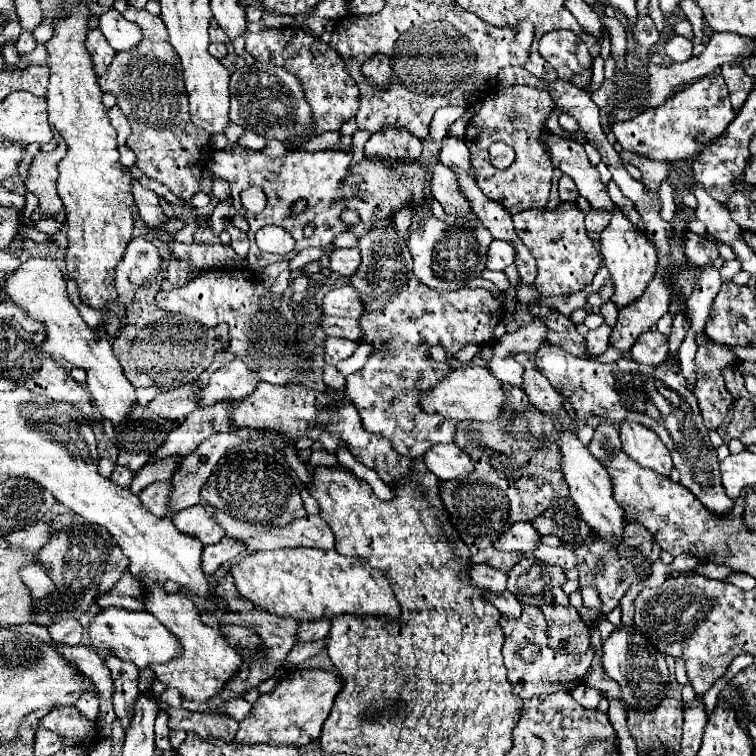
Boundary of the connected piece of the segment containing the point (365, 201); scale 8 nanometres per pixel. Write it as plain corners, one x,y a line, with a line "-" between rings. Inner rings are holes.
223,150
223,152
213,154
207,168
213,172
215,178
229,182
233,208
237,212
245,212
245,218
251,226
247,232
249,242
251,242
251,250
247,256
249,270
259,272
271,264
271,254
259,250
255,244
255,232
267,224
281,226
283,230
291,232
293,238
297,240
295,250
293,250
297,254
299,250
309,248
309,246
329,246
339,232
353,232
357,238
367,234
367,220
371,220
371,216
375,214
373,210
379,208
379,204
395,204
395,212
399,212
401,208
405,208
409,204
409,198
413,196
413,200
417,202
417,210
423,208
421,206
423,204
423,166
419,160
411,162
407,166
407,162
389,164
385,160
363,158
353,168
353,172
349,172
349,162
351,162
351,152
337,152
337,150
287,152
281,158
281,166
279,166
279,158
271,158
263,152
231,154
231,152
-
249,186
263,188
263,192
267,196
265,212
251,214
243,208
239,194
241,194
241,190
245,190
-
299,198
307,200
307,210
300,213
297,218
289,218
289,206
293,202
297,202
-
343,210
355,210
359,214
361,222
357,226
339,226
339,216
-
307,224
315,228
311,238
303,236
303,228

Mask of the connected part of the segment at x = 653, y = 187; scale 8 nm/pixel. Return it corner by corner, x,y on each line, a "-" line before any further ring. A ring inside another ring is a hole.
627,150
620,151
620,157
625,162
631,162
633,166
637,166
641,170
641,184
647,188
647,192
653,196
653,198
659,198
659,186
663,182
667,182
669,178
669,172
675,168
673,164
667,164
667,162
651,162
643,156
637,156
637,154
631,154

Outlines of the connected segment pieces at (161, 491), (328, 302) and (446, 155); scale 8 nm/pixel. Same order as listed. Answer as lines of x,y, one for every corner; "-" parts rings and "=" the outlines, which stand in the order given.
171,482
147,486
143,492
139,492
141,506
151,510
151,514
155,514
159,518
173,516
173,512
167,512
167,492
171,492
=
347,286
325,292
321,310
329,316
347,316
347,318
363,316
363,308
359,304
359,296
355,296
355,288
=
447,136
443,140
443,146
441,146
441,152
439,152
439,158
445,166
459,166
459,168
467,168
471,172
471,166
469,166
469,152
467,152
467,146
461,138
455,138
455,136

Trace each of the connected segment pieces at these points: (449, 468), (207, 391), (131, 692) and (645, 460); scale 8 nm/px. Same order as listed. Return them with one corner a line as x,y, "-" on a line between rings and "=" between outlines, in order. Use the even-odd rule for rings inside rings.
453,442
433,444
423,456
423,464
439,480
453,480
471,472
471,458
=
233,360
225,368
211,374
209,384
201,390
201,404
199,406
211,406
219,400
243,400
247,398
259,382
259,376
253,368
249,368
243,360
=
109,656
105,660
107,668
111,670
111,678
115,682
115,694
113,694
113,706
115,714
121,720
123,730
129,728
129,722
135,714
135,702
139,698
139,668
131,662
115,660
115,656
=
637,422
621,424
621,448
629,458
639,462
641,466
655,470
661,476
669,476
673,470
671,454
667,452
659,436

